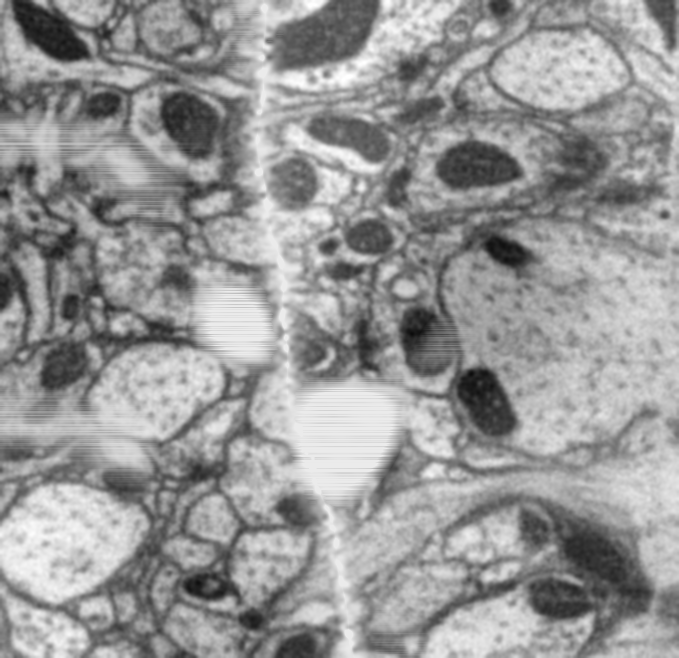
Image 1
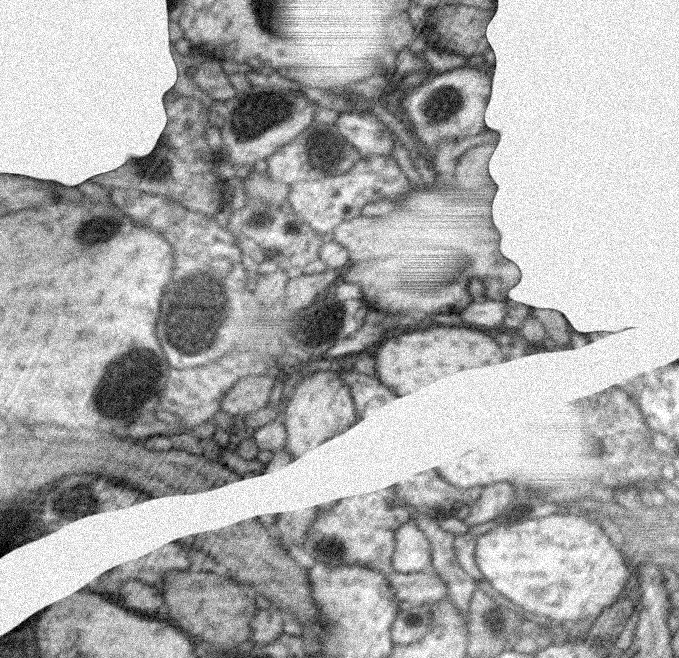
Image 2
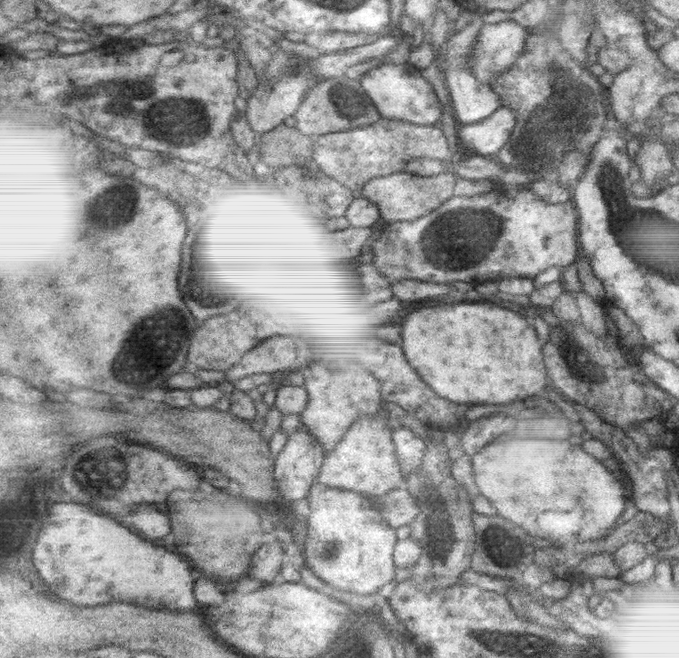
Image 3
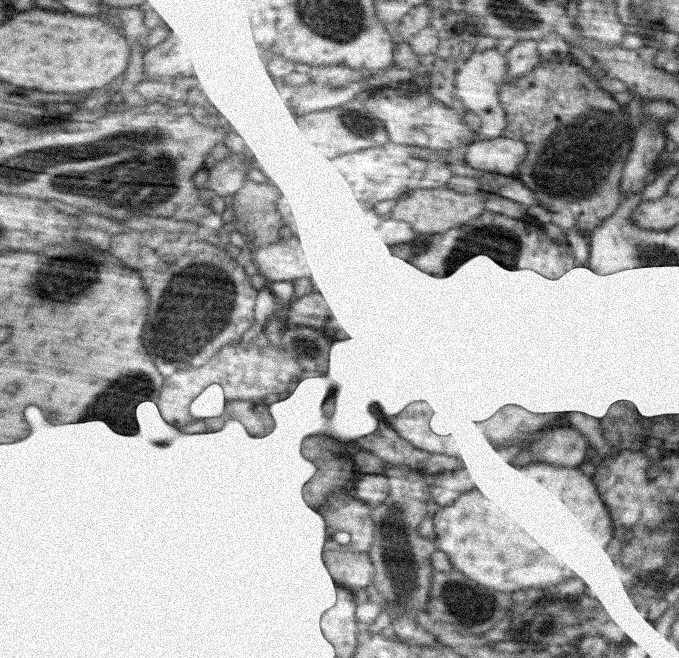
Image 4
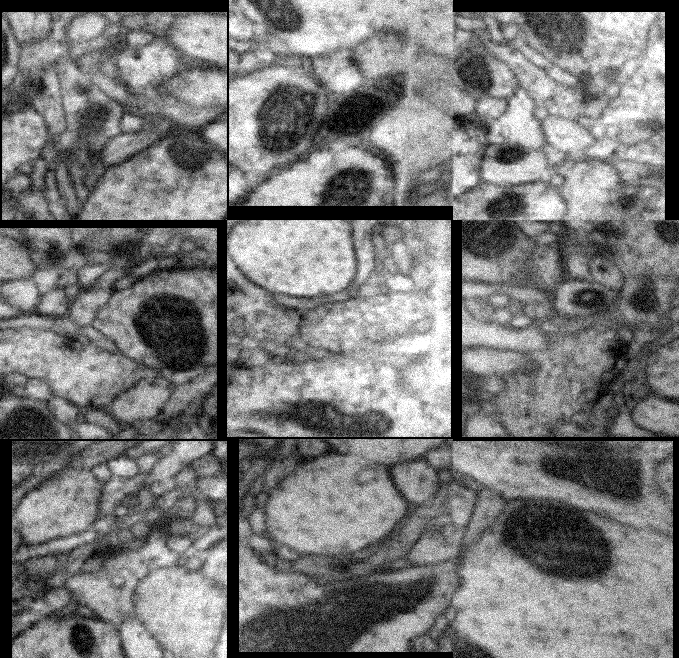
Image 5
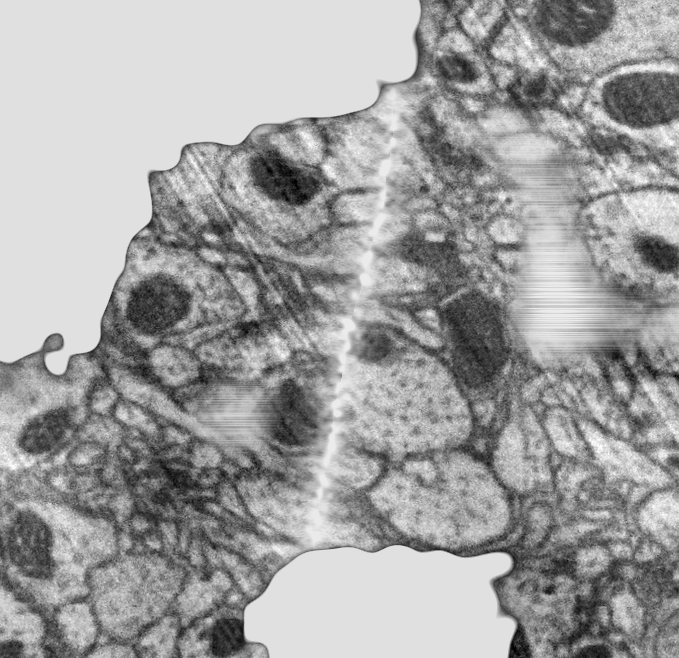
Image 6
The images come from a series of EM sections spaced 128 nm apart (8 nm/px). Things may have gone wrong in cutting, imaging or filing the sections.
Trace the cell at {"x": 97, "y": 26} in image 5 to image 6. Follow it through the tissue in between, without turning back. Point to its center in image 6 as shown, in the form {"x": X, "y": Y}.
{"x": 505, "y": 230}

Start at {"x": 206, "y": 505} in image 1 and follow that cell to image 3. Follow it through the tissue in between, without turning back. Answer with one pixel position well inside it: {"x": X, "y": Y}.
{"x": 410, "y": 447}

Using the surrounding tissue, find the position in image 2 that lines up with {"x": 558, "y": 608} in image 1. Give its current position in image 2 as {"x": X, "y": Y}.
{"x": 74, "y": 623}

